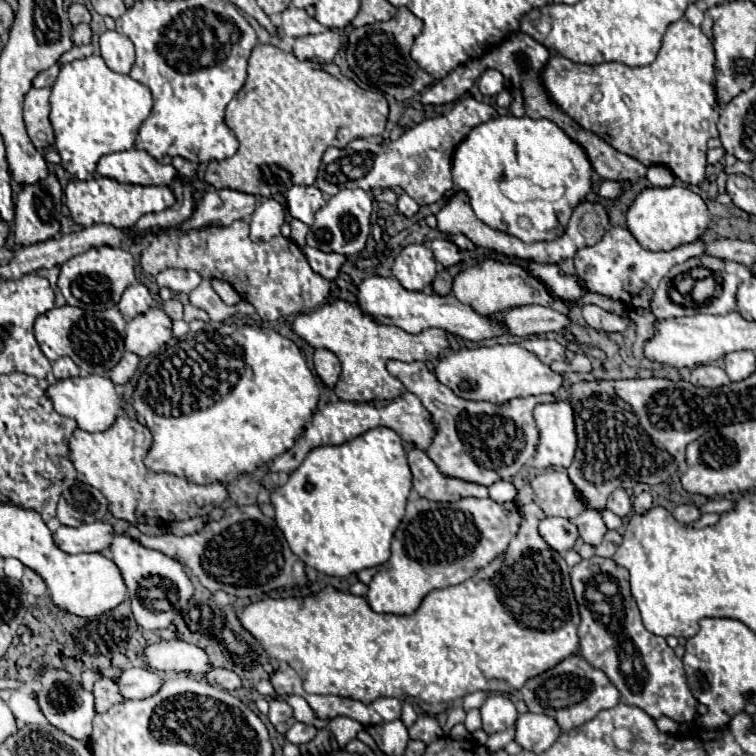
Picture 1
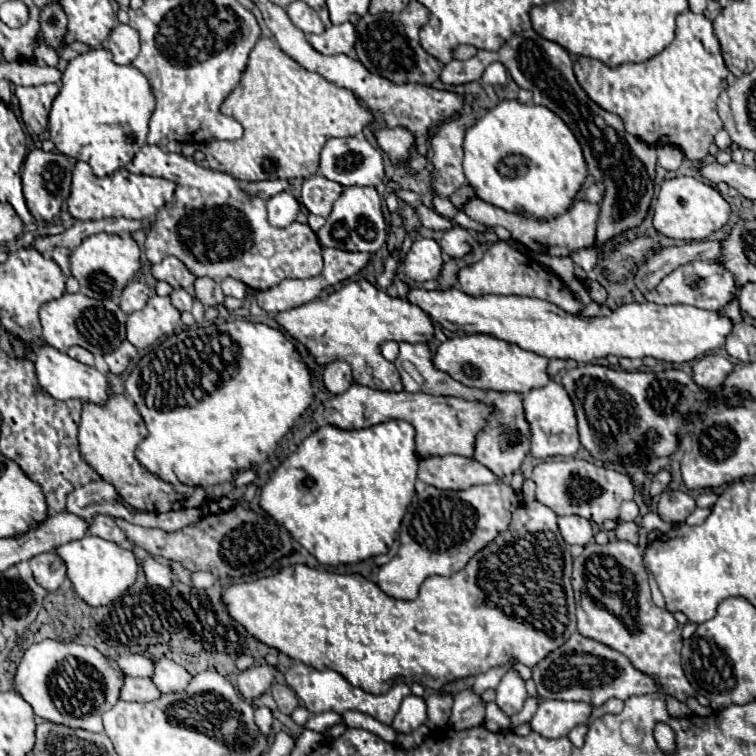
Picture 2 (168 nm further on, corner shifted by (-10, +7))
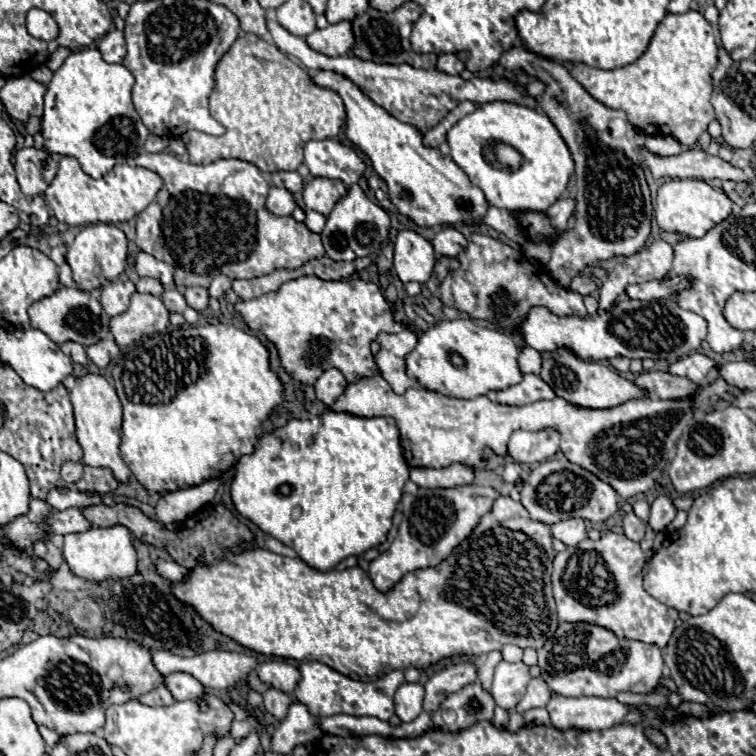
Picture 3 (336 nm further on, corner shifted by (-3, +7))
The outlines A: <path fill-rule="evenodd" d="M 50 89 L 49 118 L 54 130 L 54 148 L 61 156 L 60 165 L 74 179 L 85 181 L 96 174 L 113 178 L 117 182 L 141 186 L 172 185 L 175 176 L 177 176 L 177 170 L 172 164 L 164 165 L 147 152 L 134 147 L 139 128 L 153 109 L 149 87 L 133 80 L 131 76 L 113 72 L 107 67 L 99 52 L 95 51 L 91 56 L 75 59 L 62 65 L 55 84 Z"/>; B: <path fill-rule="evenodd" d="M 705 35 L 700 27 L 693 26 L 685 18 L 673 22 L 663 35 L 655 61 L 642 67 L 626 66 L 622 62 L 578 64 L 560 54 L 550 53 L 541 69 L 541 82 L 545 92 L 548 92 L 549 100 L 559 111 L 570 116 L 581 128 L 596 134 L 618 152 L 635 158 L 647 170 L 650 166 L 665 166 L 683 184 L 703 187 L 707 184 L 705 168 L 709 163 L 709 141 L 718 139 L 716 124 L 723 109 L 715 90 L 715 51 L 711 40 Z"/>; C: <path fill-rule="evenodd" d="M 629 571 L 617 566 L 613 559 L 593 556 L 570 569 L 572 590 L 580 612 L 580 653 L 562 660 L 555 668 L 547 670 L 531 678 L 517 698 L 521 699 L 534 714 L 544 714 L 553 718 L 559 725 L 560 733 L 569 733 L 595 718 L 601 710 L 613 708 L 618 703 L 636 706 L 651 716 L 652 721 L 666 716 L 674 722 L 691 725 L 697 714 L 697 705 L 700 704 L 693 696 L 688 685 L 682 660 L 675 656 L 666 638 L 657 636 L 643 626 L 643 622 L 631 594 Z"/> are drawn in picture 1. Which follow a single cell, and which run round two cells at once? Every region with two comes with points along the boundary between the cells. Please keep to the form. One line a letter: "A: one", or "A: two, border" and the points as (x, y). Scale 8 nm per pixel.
A: two, border (134, 147), (105, 153), (96, 163), (95, 173)
B: one
C: two, border (580, 653), (588, 663), (599, 669), (606, 676), (608, 681), (617, 690), (619, 702)

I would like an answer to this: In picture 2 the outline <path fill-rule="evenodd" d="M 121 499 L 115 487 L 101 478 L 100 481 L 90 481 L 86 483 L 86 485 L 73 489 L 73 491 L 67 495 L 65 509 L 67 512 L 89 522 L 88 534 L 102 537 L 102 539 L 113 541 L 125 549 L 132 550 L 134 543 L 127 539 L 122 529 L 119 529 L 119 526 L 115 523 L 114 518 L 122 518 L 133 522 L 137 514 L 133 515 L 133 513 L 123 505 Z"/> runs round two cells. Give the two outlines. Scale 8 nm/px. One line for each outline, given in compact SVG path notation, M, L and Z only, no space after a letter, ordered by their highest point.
M101 478L100 481L90 481L73 489L67 495L65 509L88 522L98 514L133 522L137 514L133 515L121 499L115 487Z
M98 514L98 516L93 516L89 522L88 534L102 537L102 539L107 541L113 541L125 549L132 550L134 548L134 543L127 539L122 529L119 529L119 526L114 521L114 517L108 515Z

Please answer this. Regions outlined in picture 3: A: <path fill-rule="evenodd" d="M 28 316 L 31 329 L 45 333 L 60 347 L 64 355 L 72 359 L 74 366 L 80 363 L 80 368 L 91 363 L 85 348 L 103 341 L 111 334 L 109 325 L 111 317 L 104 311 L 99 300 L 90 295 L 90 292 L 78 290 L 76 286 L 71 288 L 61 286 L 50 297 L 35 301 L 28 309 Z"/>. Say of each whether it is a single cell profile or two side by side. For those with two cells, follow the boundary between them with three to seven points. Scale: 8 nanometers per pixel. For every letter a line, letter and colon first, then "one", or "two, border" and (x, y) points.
A: two, border (59, 346), (63, 342), (74, 340), (84, 348)

